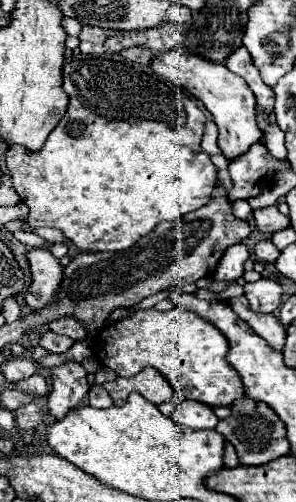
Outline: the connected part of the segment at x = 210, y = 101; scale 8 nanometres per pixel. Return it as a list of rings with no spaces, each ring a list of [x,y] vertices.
[[[169,50],[169,52],[157,54],[155,60],[151,62],[151,68],[155,74],[189,90],[195,98],[199,98],[203,102],[203,106],[211,112],[213,122],[219,128],[217,146],[221,148],[221,152],[227,160],[239,158],[243,152],[247,152],[251,148],[251,144],[259,142],[261,130],[255,120],[255,96],[253,96],[251,88],[247,88],[247,82],[241,80],[241,76],[235,76],[231,70],[227,70],[221,64],[209,62],[199,56],[179,52],[179,50]]]

